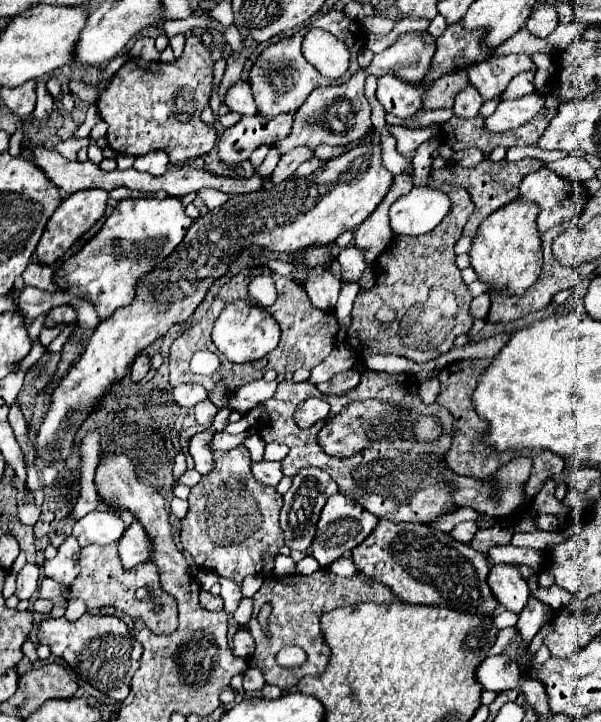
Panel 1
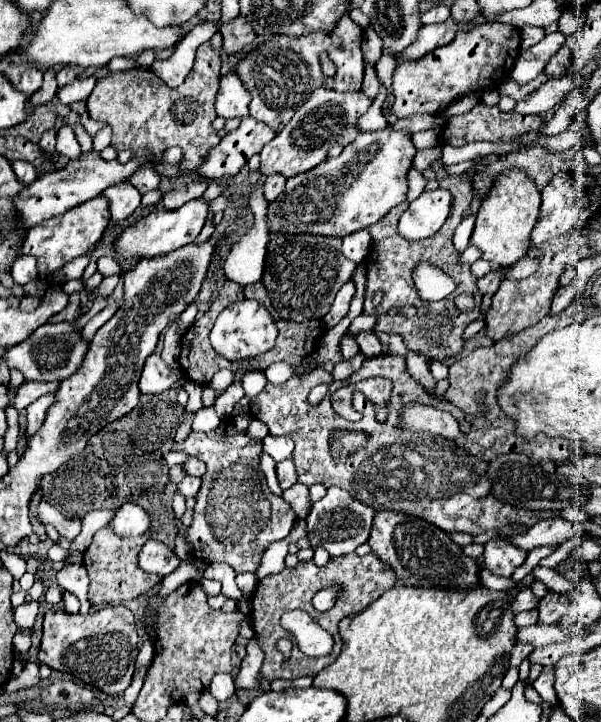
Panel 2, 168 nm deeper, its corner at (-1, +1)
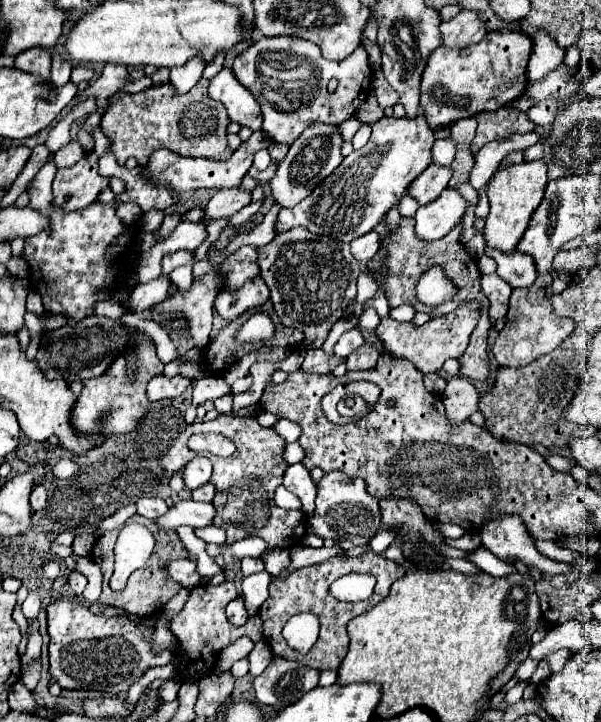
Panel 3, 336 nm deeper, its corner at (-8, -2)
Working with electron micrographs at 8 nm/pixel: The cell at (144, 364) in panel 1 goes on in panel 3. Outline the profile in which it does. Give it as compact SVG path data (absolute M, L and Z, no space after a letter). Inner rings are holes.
M156 375L150 379L148 383L148 399L150 401L160 401L160 399L168 399L168 397L178 397L182 395L194 381L190 377L182 377L182 375Z

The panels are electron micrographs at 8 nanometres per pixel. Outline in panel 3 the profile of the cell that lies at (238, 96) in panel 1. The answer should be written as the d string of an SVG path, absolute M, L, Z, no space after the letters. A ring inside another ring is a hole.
M224 67L214 79L210 79L208 93L214 101L224 103L224 107L228 109L230 121L246 125L252 131L260 129L262 121L260 121L258 101L252 97L248 89L244 89L244 85L240 85L232 69Z

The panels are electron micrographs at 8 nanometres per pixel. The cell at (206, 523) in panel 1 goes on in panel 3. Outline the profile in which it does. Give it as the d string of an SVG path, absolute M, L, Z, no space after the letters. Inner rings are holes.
M220 415L208 423L192 423L192 431L184 431L184 435L178 435L178 441L162 459L162 465L168 471L178 471L186 463L186 459L194 457L194 451L186 445L186 441L192 433L200 431L220 433L236 445L232 457L210 457L214 463L212 485L216 487L216 497L212 501L216 505L216 515L212 525L226 529L226 545L258 535L266 541L268 549L294 547L306 533L306 515L302 511L282 509L274 503L274 491L282 483L284 469L288 467L282 457L286 441L272 429L258 425L254 417Z

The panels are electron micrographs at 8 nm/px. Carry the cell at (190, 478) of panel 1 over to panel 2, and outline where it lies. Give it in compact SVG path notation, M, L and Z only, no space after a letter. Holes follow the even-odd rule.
M187 476L187 478L183 478L183 480L179 482L177 492L179 492L183 498L193 498L193 496L199 492L199 488L201 488L201 478L191 478L191 476Z

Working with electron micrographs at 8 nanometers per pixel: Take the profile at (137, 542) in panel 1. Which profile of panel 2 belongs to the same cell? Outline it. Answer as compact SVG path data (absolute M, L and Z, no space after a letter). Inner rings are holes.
M151 538L139 554L139 566L145 572L167 576L179 568L179 558L163 542Z

